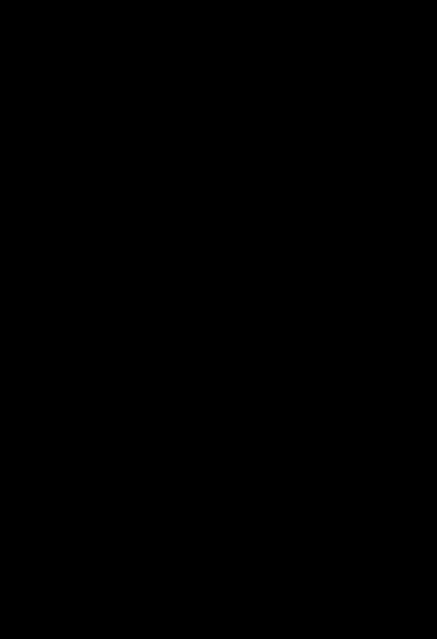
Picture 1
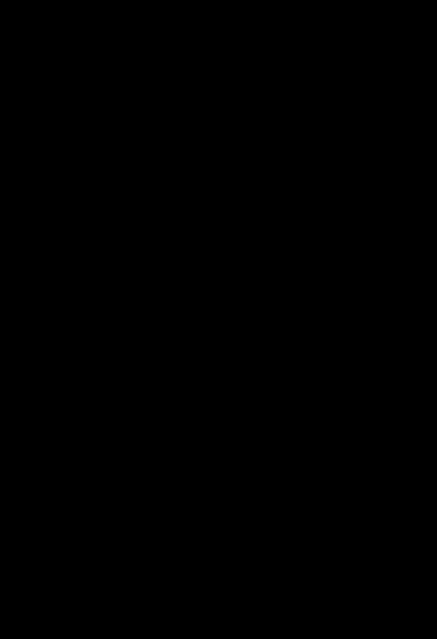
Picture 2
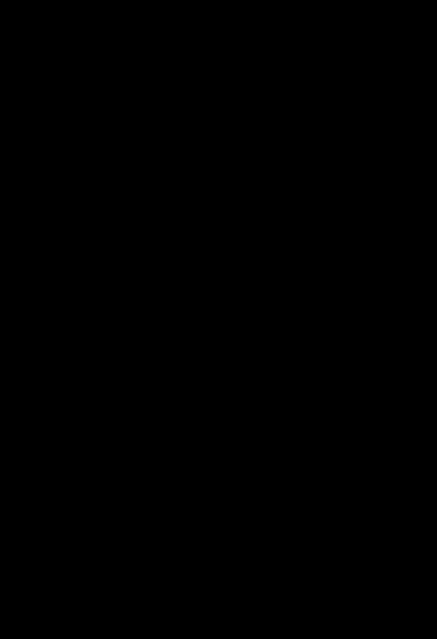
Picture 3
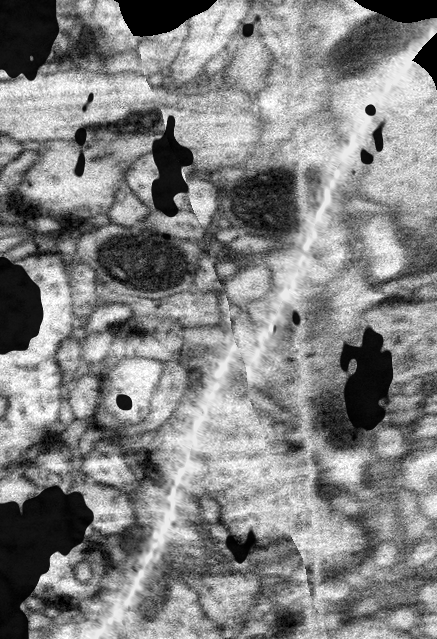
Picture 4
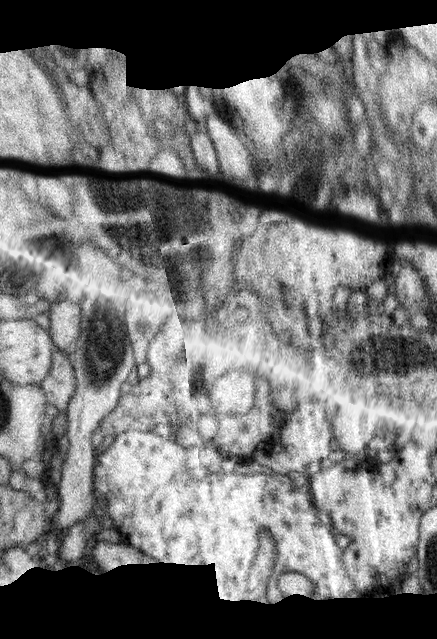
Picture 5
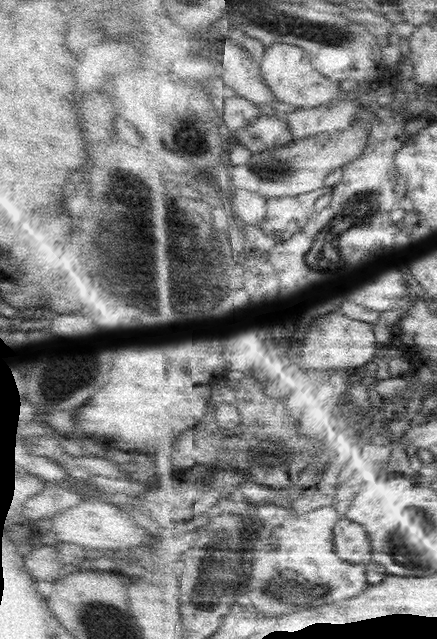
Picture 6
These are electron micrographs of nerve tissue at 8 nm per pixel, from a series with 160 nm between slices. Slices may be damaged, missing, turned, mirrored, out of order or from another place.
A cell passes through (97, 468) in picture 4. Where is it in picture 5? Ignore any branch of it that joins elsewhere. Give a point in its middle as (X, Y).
(306, 438)

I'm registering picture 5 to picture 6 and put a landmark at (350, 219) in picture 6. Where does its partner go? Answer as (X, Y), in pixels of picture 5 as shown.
(166, 390)

